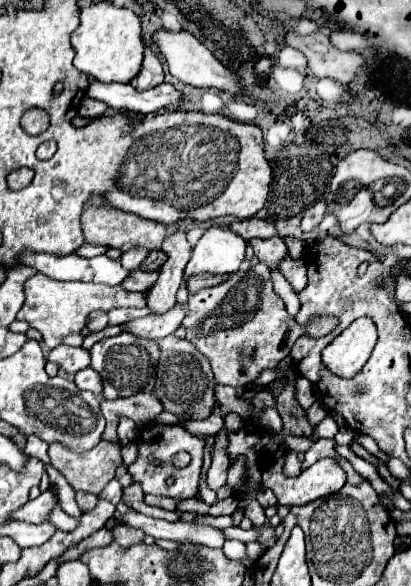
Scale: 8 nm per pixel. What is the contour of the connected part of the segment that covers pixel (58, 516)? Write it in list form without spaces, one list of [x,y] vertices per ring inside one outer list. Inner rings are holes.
[[[56,506],[56,510],[54,510],[54,512],[52,512],[52,516],[50,516],[50,522],[52,522],[54,526],[58,526],[58,530],[74,530],[74,528],[78,526],[80,518],[68,516],[62,508],[58,508],[58,506]]]

